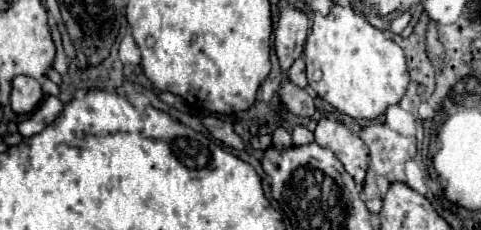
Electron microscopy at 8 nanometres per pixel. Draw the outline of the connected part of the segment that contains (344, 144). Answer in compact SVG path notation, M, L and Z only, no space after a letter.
M321 118L315 128L315 142L333 150L333 154L341 160L347 174L355 178L357 184L365 182L365 172L369 166L367 150L361 138L353 136L341 122L331 118Z

